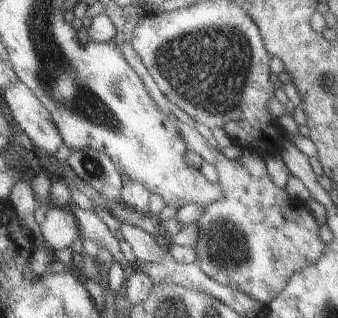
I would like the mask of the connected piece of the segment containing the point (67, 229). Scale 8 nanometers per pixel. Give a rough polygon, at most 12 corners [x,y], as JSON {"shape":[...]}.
{"shape":[[48,207],[38,225],[51,251],[67,248],[79,237],[71,210]]}

